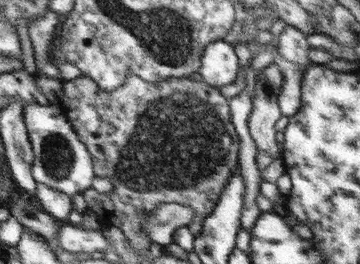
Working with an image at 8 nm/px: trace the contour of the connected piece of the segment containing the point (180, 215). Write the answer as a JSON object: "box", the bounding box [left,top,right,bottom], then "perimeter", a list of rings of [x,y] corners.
{"box":[144,203,195,247],"perimeter":[[[179,203],[160,204],[152,213],[151,218],[144,222],[144,229],[150,240],[161,247],[173,244],[173,236],[178,229],[189,226],[195,211],[187,205]]]}

